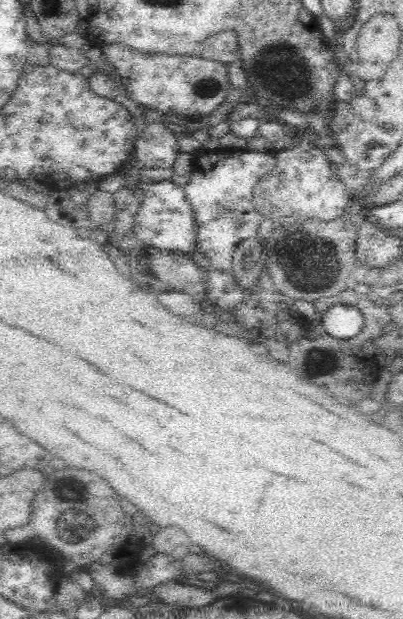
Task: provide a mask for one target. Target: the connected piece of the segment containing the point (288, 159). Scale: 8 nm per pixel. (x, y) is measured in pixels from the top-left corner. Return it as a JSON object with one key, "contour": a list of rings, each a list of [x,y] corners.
{"contour":[[[296,139],[298,146],[282,150],[275,155],[276,170],[270,176],[264,176],[253,192],[253,203],[264,219],[272,220],[275,227],[302,223],[310,219],[328,222],[347,216],[347,207],[352,201],[352,194],[345,185],[337,180],[330,159],[324,156],[318,143]]]}

